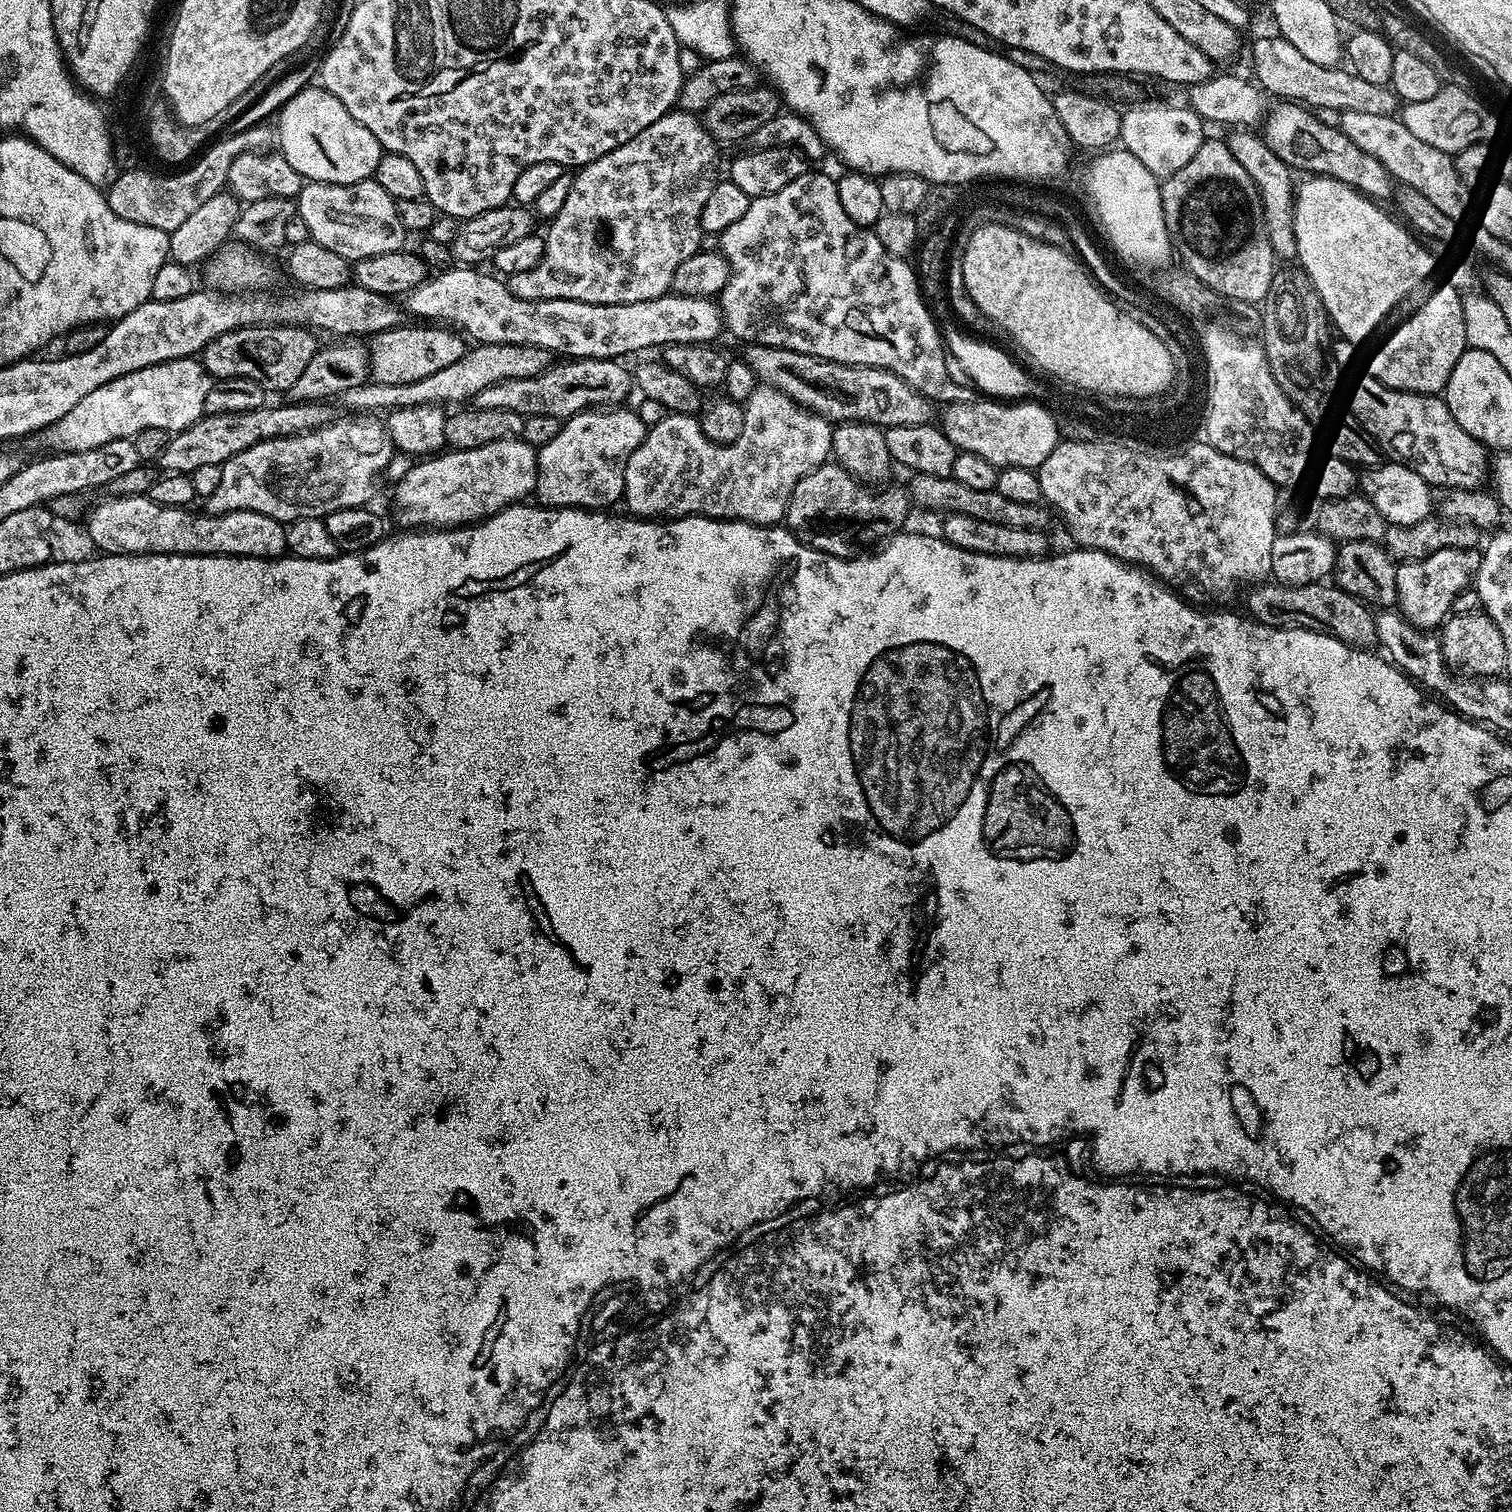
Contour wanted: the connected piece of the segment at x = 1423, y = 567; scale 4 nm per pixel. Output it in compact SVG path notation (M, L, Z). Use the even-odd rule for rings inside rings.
M1439 548L1422 560L1401 563L1396 570L1398 578L1399 611L1415 626L1425 630L1436 630L1443 625L1452 612L1452 603L1458 594L1473 587L1480 569L1481 553L1475 548Z

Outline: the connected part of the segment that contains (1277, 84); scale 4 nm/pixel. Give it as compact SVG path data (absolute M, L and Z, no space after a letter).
M1278 34L1272 36L1260 36L1252 44L1252 72L1255 83L1269 97L1280 96L1284 102L1299 102L1309 109L1321 110L1320 108L1333 108L1336 114L1341 112L1357 112L1358 114L1378 114L1379 116L1392 116L1398 108L1398 97L1391 87L1381 86L1374 82L1366 82L1366 78L1358 78L1355 72L1344 66L1327 68L1326 66L1318 66L1314 62L1310 62L1310 58L1305 58L1299 50L1294 50L1294 46L1290 46L1290 42L1286 42L1286 38L1282 38Z

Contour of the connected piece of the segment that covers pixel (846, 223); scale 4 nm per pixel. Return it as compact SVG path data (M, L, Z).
M809 170L802 173L798 178L794 178L794 182L782 186L782 190L753 198L746 214L742 214L742 218L738 222L726 226L726 230L719 233L718 240L720 240L718 250L730 266L730 278L718 297L720 313L724 315L724 328L727 331L732 331L738 339L744 340L745 345L761 344L771 348L785 348L786 350L794 350L798 354L810 354L814 358L822 358L839 364L874 366L882 370L890 370L894 374L898 374L898 378L910 382L910 386L914 386L914 390L922 393L927 400L931 400L940 406L973 400L973 389L967 383L964 383L965 385L955 384L951 374L948 373L950 360L946 355L945 345L942 343L942 332L936 329L935 322L937 323L937 321L926 303L926 296L922 291L917 269L913 265L911 268L905 257L890 254L890 250L886 250L886 246L882 246L882 242L878 242L876 233L872 228L858 226L847 216L846 210L842 210L842 202L838 202L838 190L836 189L836 180L833 177L828 177L824 172Z

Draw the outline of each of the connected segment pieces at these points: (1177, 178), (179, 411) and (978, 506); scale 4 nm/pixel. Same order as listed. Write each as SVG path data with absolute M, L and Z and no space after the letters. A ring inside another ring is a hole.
M1205 139L1198 154L1194 154L1194 158L1190 158L1190 162L1182 166L1182 170L1160 184L1162 214L1179 263L1225 301L1245 300L1246 303L1255 305L1263 301L1272 281L1274 253L1263 231L1258 230L1257 225L1256 228L1252 225L1252 212L1254 216L1257 200L1256 188L1250 182L1250 176L1246 174L1246 170L1242 170L1234 154L1230 154L1223 139Z
M199 359L171 360L162 362L158 366L146 366L142 370L134 370L134 374L122 374L122 378L114 378L114 382L106 382L106 386L98 386L98 390L86 394L70 414L58 418L48 428L43 428L38 433L40 444L49 453L81 452L82 450L94 450L94 446L106 446L106 442L115 440L127 440L137 436L142 430L157 428L168 433L181 432L198 422L205 415L206 394L210 394L214 381L208 375Z
M915 473L913 480L906 484L906 491L911 503L920 508L929 508L932 512L947 514L957 512L966 514L966 518L982 518L982 522L998 522L998 526L1018 526L1018 530L1035 528L1037 530L1047 529L1048 516L1050 512L1047 507L1037 504L1023 504L1014 502L996 492L995 488L990 490L970 490L970 486L962 486L962 482L953 480L951 476L931 476L930 474Z

